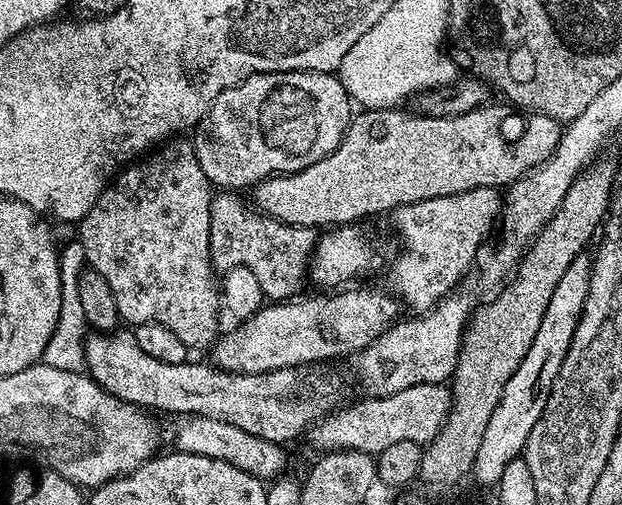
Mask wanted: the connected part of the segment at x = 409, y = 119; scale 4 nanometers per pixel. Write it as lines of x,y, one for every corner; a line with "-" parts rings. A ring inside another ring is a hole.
493,103
468,113
444,117
421,113
413,115
403,109
359,110
351,118
340,145
336,145
328,157
316,161
316,165
293,171
291,175
273,175
254,184
253,206
262,214
279,219
281,223
329,229
357,224
362,221
358,219
366,219
369,215
393,212
394,208
404,203
459,195
480,187
509,188
521,175
526,175
536,165
552,157
564,127
547,115
519,113
513,106

